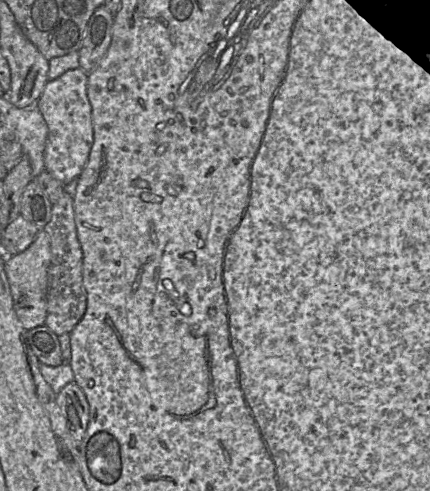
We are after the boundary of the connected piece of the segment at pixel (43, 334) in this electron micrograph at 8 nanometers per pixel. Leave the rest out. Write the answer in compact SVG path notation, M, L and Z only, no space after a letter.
M45 324L27 330L27 341L41 364L56 367L64 363L58 335Z

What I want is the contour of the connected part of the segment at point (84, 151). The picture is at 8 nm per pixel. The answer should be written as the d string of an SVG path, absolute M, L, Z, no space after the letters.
M81 68L66 71L60 77L49 80L37 100L36 106L48 126L48 137L44 151L45 171L64 185L78 178L82 173L94 142L92 107L87 94L88 74Z

